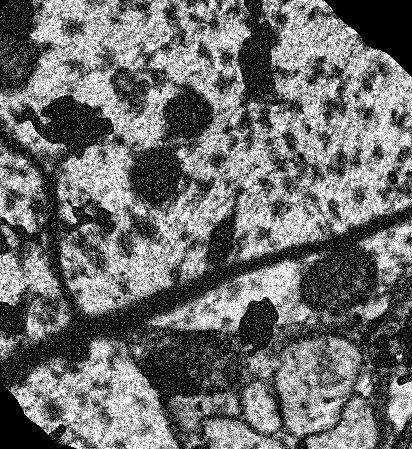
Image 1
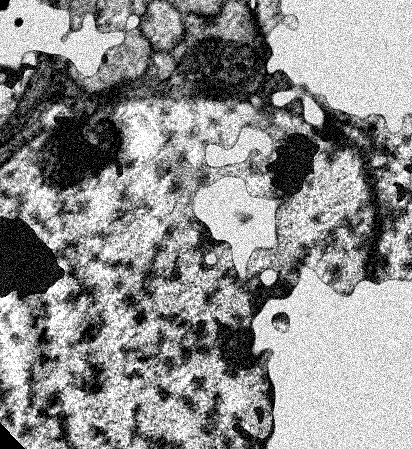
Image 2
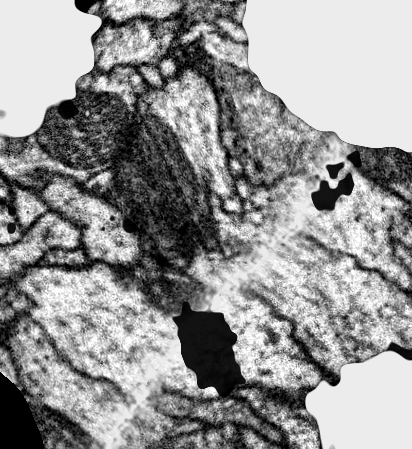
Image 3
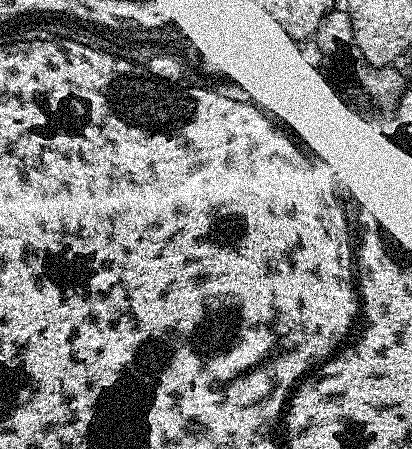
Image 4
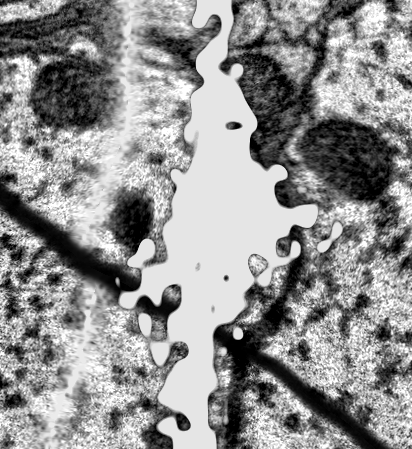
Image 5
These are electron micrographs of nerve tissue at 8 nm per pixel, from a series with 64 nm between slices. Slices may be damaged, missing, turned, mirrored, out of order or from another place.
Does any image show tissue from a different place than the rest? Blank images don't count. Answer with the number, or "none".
3

